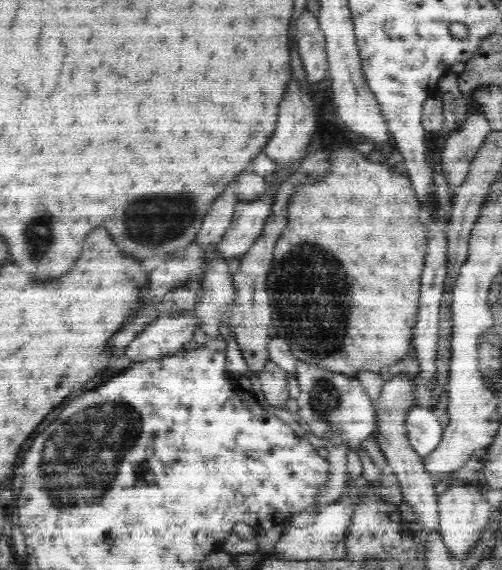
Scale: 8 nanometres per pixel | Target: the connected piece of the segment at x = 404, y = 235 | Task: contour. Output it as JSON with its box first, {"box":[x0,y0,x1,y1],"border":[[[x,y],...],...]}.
{"box":[267,146,428,377],"border":[[[348,146],[336,148],[332,152],[332,158],[329,158],[328,154],[326,174],[314,182],[308,180],[306,184],[296,188],[294,192],[291,192],[290,201],[287,202],[287,225],[276,241],[267,281],[267,294],[270,296],[270,308],[272,308],[272,331],[276,336],[284,339],[294,356],[302,361],[324,365],[332,372],[345,373],[350,377],[356,376],[360,370],[380,373],[386,366],[392,366],[398,360],[402,360],[411,350],[412,326],[416,324],[418,302],[420,302],[420,276],[426,262],[426,246],[428,246],[426,225],[418,220],[422,214],[420,201],[416,198],[416,191],[411,180],[408,180],[408,175],[400,176],[390,172],[382,164],[368,162],[364,154],[354,152]]]}

